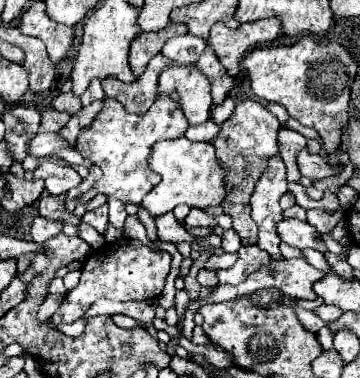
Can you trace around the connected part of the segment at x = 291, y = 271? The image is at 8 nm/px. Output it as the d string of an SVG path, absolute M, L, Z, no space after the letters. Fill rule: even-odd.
M280 259L280 261L274 261L274 263L268 263L268 265L262 265L256 273L252 273L252 277L248 277L244 283L240 285L224 285L224 283L218 283L218 287L214 289L214 293L210 293L208 297L199 301L190 302L185 310L184 321L182 327L182 334L189 340L193 337L193 330L196 326L194 321L194 315L198 312L199 308L205 304L218 303L226 301L226 299L234 299L234 297L242 297L242 295L250 295L254 293L256 289L262 289L262 287L276 287L280 289L284 295L288 297L294 297L294 299L316 299L316 293L312 291L312 285L314 281L320 281L320 277L324 277L322 271L314 269L312 265L308 265L306 259Z

